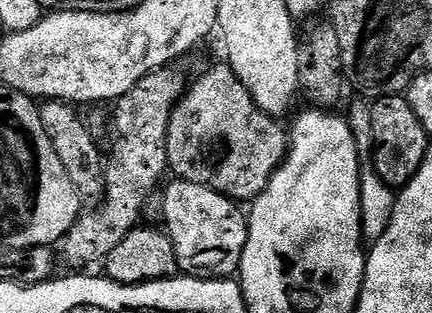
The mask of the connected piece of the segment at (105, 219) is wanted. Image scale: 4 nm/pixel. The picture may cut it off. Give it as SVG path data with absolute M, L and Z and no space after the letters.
M175 66L158 68L156 72L141 78L141 82L137 82L133 90L129 90L129 94L114 101L115 113L111 116L111 156L109 152L109 159L105 164L105 195L98 205L100 208L96 212L84 211L79 221L64 234L57 245L62 263L64 260L71 267L68 269L87 270L90 269L87 268L90 264L102 265L109 258L110 252L121 243L121 238L125 238L125 234L129 234L129 230L133 230L140 223L139 215L143 212L147 195L154 190L163 172L168 171L167 130L171 121L171 112L189 84L188 77L183 77L177 69L178 67Z

